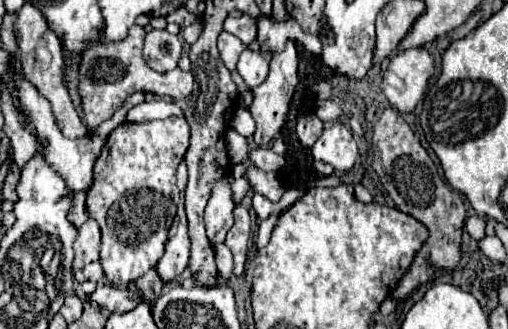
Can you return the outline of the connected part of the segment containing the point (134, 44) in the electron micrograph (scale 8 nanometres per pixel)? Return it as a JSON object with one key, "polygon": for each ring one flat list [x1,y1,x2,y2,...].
{"polygon":[[134,24,124,40,90,46,82,54,80,68,78,68,78,92,82,98,82,110,90,132,94,132,104,120,108,120,134,92,154,92,160,96,170,96,174,100,190,96,194,84,192,72,182,72,180,68,174,68,174,72,158,74,146,66,142,58,144,36,146,36,144,28]]}

